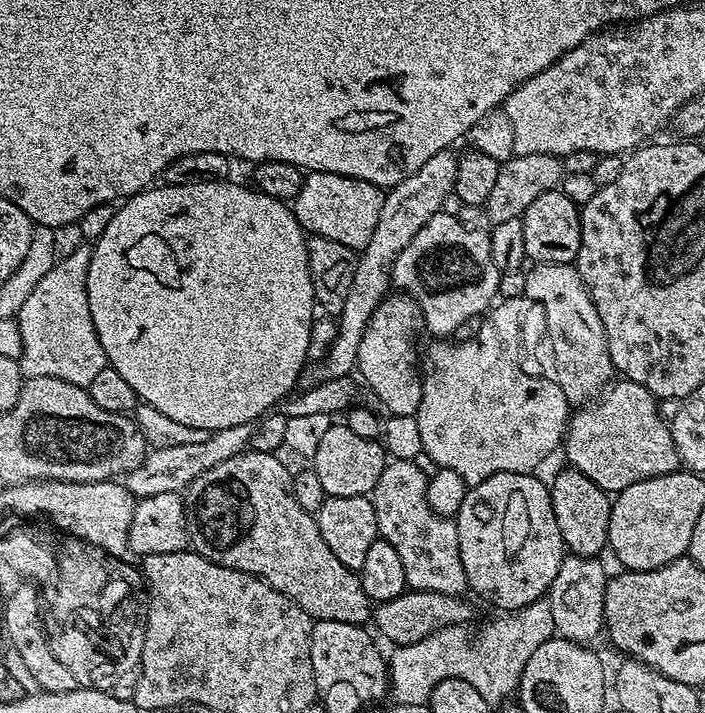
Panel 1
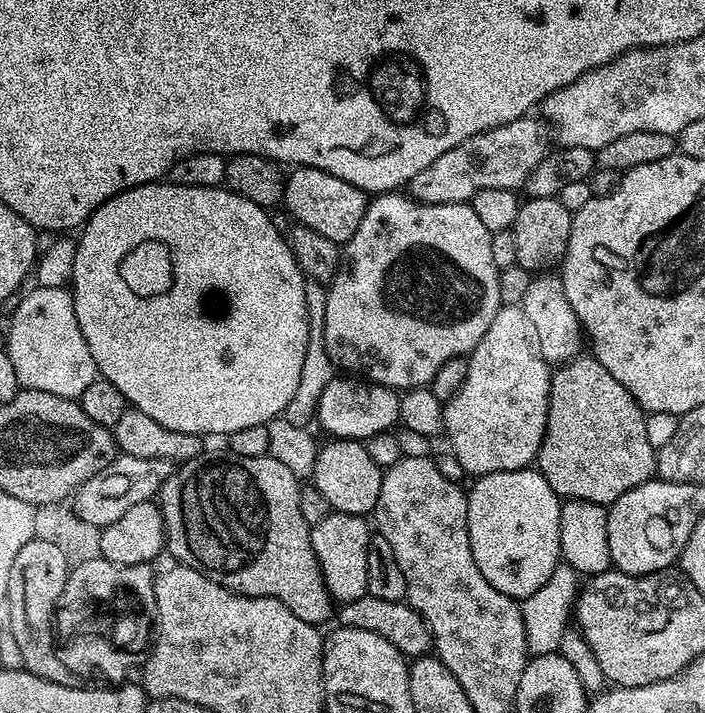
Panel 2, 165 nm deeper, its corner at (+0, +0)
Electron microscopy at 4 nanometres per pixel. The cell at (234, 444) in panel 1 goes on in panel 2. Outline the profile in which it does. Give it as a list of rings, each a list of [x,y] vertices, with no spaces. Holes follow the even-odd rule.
[[[117,455],[115,460],[98,470],[94,478],[82,482],[82,486],[76,489],[75,519],[103,530],[106,526],[118,522],[118,518],[122,518],[122,514],[130,510],[130,506],[149,503],[159,493],[160,487],[172,477],[173,471],[174,464],[170,460]]]

